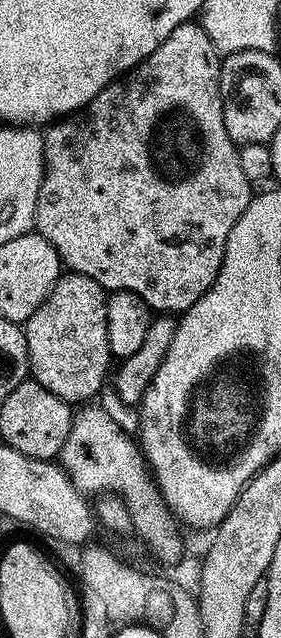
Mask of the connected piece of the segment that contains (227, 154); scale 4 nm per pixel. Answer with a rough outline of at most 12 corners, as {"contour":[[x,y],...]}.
{"contour":[[198,23],[47,126],[35,232],[185,313],[254,196]]}

